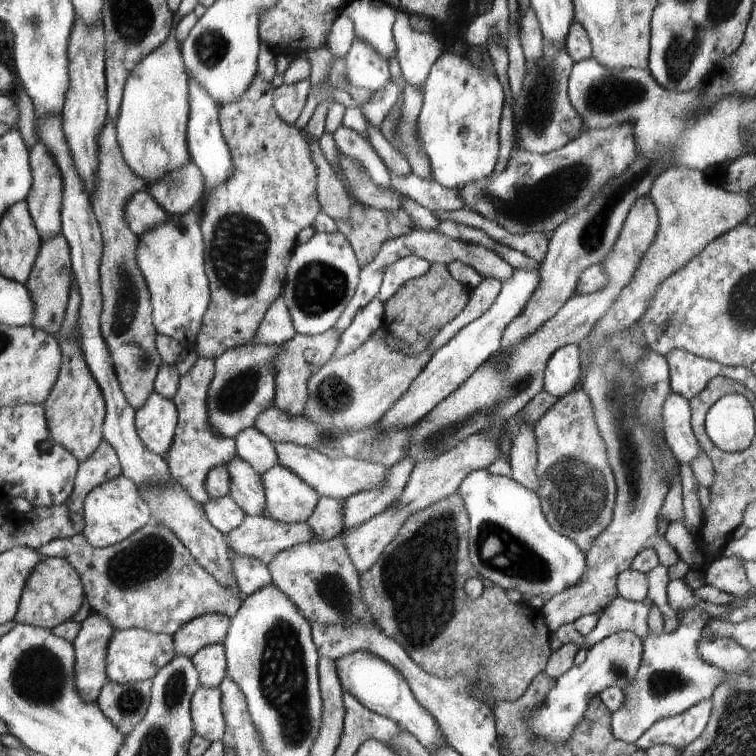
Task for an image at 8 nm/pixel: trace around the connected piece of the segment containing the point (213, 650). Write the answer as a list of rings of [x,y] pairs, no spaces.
[[[213,644],[198,650],[191,658],[200,687],[218,688],[227,676],[226,653],[223,644]]]

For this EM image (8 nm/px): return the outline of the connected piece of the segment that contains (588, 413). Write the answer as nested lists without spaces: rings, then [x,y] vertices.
[[[584,389],[561,396],[538,419],[534,434],[540,508],[558,534],[573,540],[582,552],[588,552],[594,540],[612,522],[616,492],[606,492],[608,486],[614,486],[614,474],[612,476],[608,464],[606,444],[594,420],[592,402]]]

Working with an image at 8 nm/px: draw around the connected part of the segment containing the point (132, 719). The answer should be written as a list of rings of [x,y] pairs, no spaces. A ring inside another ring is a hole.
[[[151,679],[128,684],[107,681],[97,698],[102,714],[122,734],[130,734],[144,718],[151,699]]]

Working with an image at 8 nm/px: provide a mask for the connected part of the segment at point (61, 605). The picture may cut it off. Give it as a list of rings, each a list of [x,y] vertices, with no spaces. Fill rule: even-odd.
[[[42,557],[26,580],[14,622],[16,625],[32,625],[50,630],[64,624],[66,620],[70,621],[80,610],[84,598],[84,586],[80,582],[80,576],[66,558]]]

